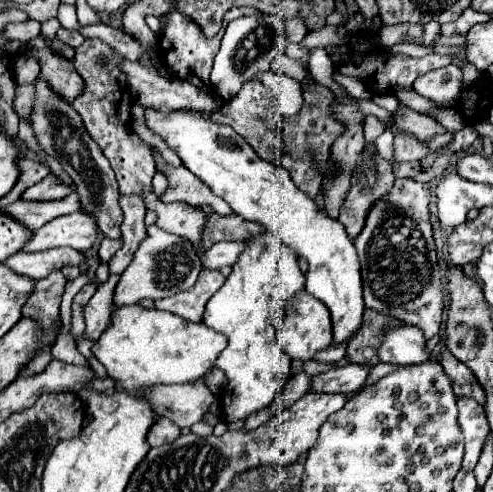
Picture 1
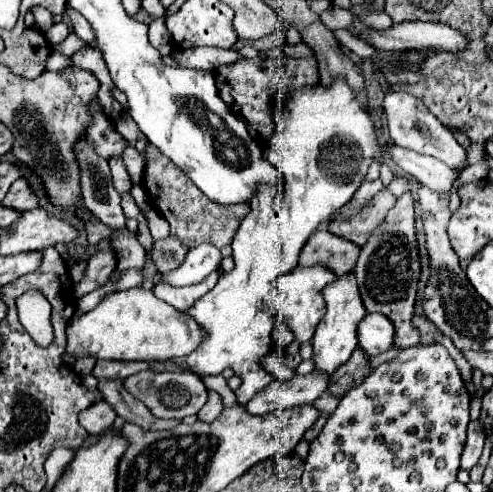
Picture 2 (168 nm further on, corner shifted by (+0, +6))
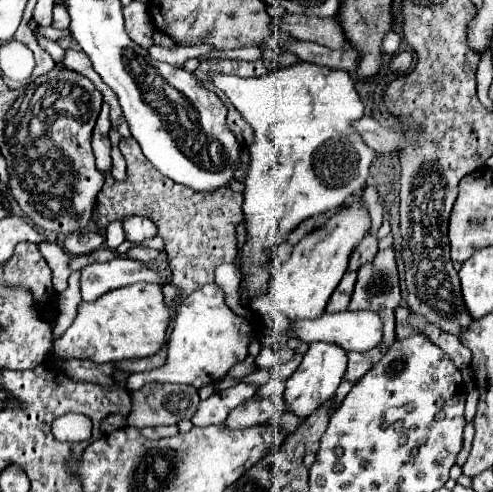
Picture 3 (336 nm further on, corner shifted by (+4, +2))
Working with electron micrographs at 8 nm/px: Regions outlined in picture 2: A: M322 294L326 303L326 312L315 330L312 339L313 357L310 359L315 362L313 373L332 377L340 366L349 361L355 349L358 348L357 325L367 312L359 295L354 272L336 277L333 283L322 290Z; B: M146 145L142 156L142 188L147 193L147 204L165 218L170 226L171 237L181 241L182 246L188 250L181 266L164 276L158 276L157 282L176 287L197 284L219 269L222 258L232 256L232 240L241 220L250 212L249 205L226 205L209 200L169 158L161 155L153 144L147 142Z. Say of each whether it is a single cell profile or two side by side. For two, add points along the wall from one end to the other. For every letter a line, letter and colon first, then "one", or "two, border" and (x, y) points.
A: one
B: two, border (188, 251), (198, 244), (207, 242), (212, 243), (220, 251), (222, 257)

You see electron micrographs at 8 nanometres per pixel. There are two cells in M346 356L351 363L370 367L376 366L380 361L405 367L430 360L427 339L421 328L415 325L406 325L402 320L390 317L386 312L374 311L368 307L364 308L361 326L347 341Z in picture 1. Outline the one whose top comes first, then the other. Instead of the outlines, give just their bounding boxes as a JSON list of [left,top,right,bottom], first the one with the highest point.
[[346,308,406,366],[378,325,430,367]]

